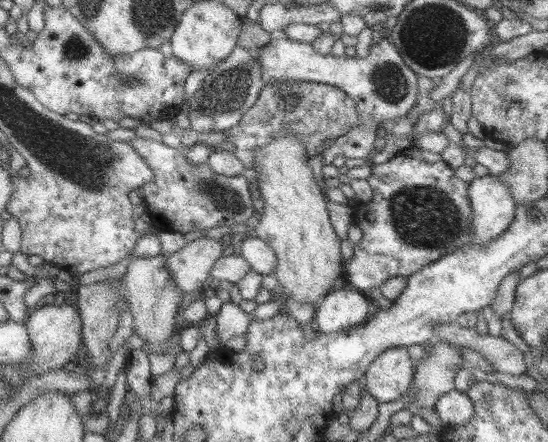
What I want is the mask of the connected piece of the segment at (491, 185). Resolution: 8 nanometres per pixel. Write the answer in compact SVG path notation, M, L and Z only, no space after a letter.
M497 176L474 178L467 187L470 204L470 240L464 245L486 245L506 230L515 203L510 190Z

